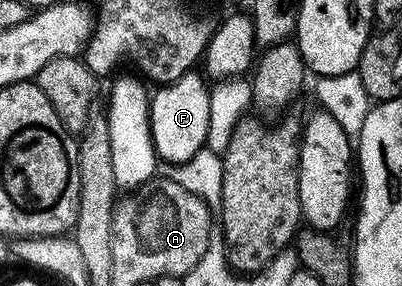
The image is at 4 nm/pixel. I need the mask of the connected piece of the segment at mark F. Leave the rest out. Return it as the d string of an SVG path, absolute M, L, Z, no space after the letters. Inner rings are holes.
M190 71L178 81L162 84L157 89L158 93L154 92L151 97L149 126L153 132L153 145L157 148L158 158L169 165L181 165L187 159L191 159L191 155L195 155L206 144L210 90L207 85L205 87L206 78L201 75L196 77L195 74L196 72Z

